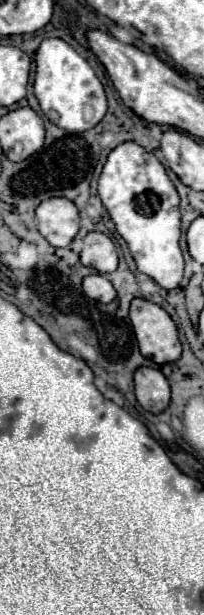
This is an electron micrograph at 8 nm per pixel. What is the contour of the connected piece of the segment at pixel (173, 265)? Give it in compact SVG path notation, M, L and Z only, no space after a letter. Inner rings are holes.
M133 141L117 145L103 165L103 173L99 177L99 197L119 235L127 241L137 269L153 277L163 289L179 287L183 279L183 255L179 247L179 193L161 161Z

